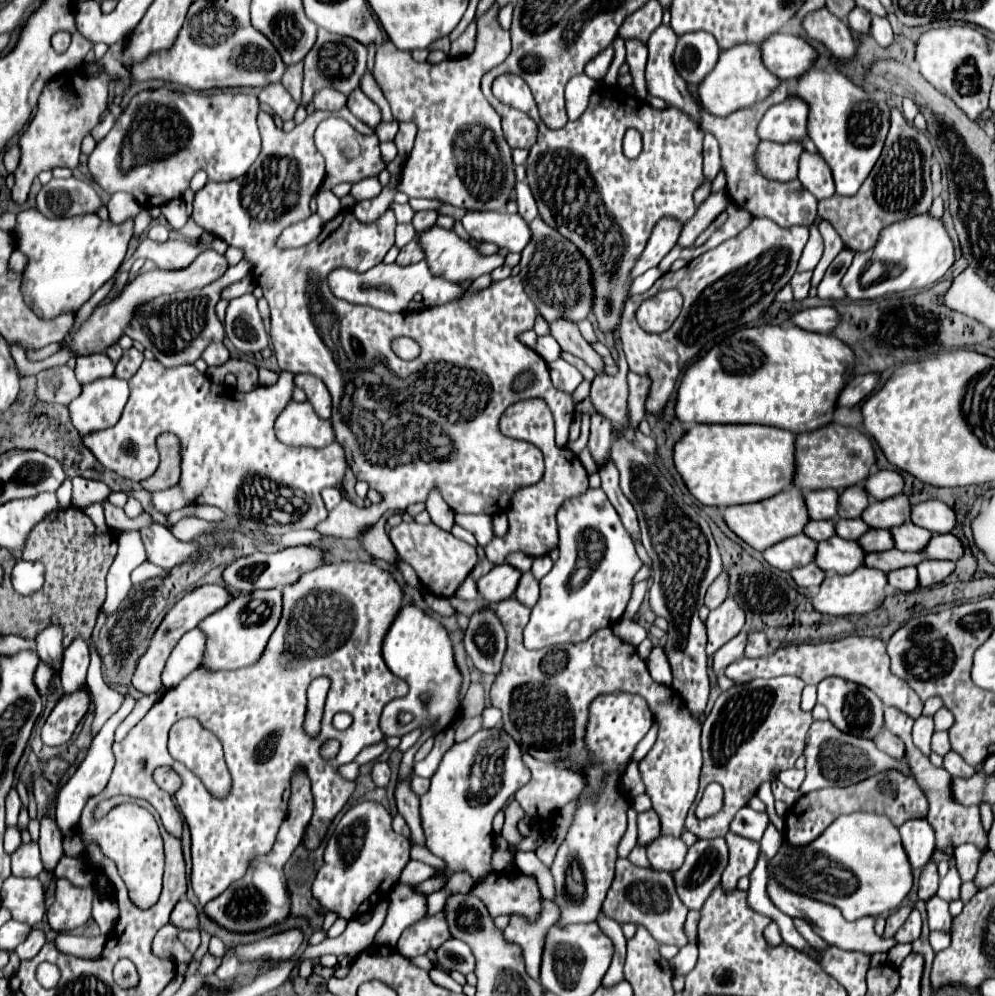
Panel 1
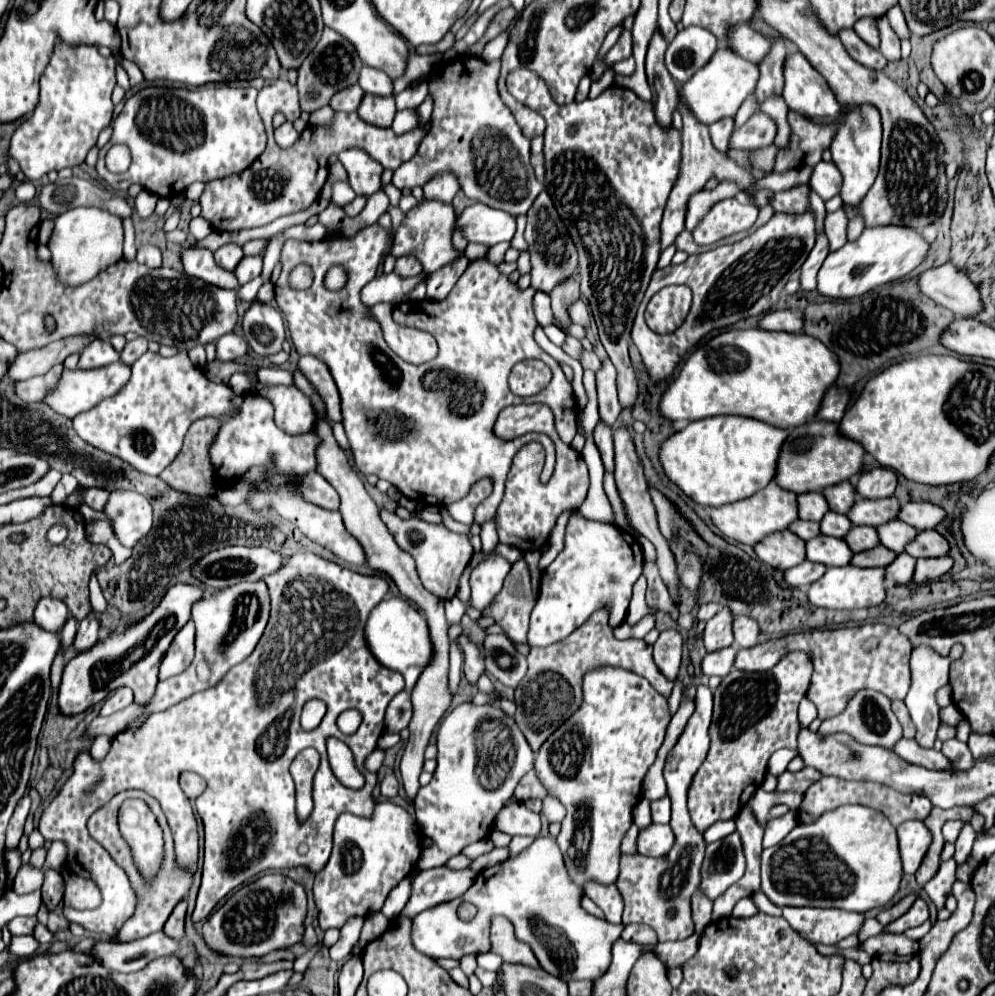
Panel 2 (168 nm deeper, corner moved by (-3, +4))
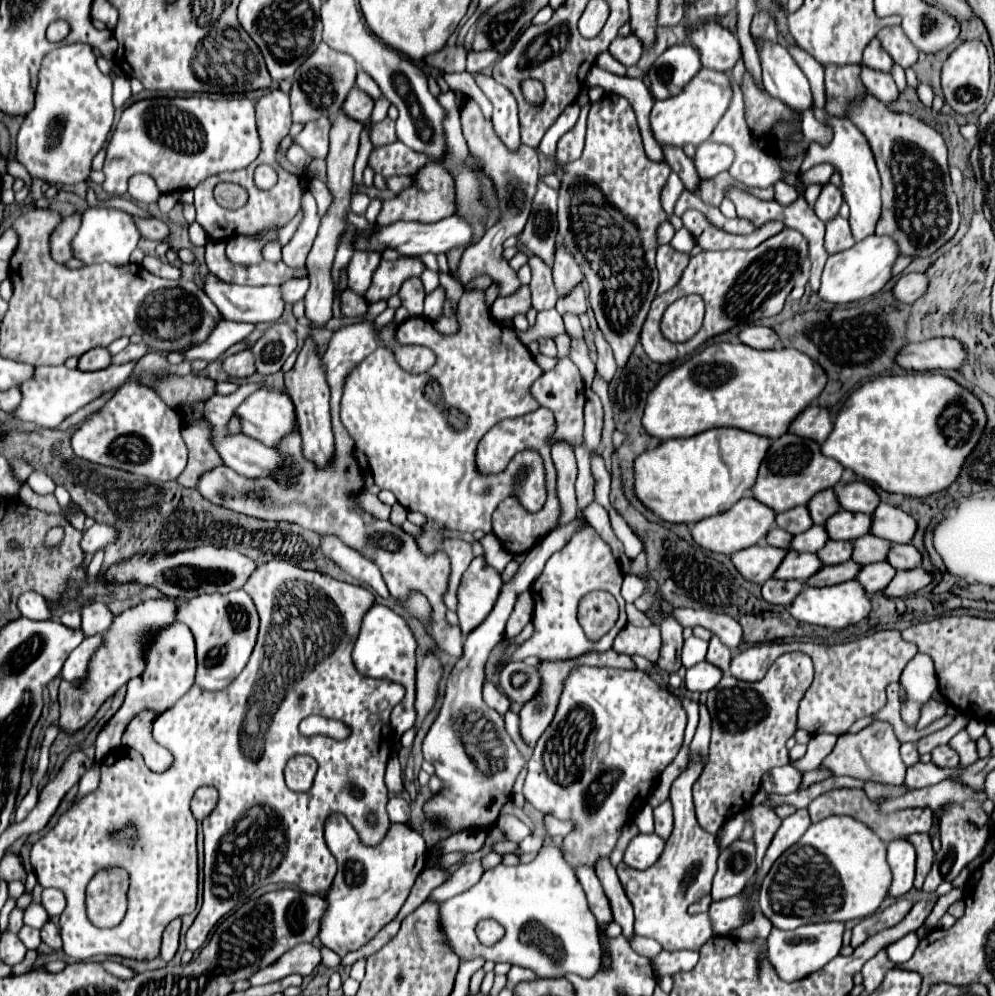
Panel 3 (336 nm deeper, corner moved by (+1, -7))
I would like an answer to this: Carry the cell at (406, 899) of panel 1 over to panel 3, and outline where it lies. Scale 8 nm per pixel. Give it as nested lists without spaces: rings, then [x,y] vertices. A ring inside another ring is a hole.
[[[472,860],[472,862],[462,864],[442,886],[438,886],[438,888],[430,894],[430,900],[446,902],[448,898],[462,894],[464,890],[472,888],[472,886],[482,878],[482,872],[484,872],[482,860]]]

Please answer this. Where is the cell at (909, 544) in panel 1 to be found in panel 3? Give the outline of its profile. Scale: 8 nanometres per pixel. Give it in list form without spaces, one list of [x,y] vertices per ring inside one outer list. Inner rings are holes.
[[[864,534],[856,538],[852,550],[852,560],[860,564],[872,564],[872,562],[882,562],[890,550],[890,544],[884,542],[882,538],[876,538],[872,534]]]

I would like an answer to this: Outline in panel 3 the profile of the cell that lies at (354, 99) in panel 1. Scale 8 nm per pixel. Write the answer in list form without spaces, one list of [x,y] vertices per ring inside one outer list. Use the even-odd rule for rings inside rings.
[[[384,118],[382,122],[372,124],[372,128],[370,128],[370,138],[372,138],[372,144],[374,144],[374,146],[386,146],[386,144],[396,142],[398,138],[396,138],[394,120]]]

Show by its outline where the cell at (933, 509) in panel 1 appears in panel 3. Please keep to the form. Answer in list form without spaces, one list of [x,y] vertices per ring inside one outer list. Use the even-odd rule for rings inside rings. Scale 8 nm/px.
[[[882,502],[872,514],[870,534],[878,538],[884,538],[892,544],[908,544],[914,532],[916,532],[916,520],[910,514],[902,512],[900,508]]]

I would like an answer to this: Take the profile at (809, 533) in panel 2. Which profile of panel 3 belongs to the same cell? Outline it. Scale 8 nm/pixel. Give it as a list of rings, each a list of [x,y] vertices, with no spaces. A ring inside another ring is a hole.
[[[772,528],[768,534],[766,534],[766,544],[770,546],[776,546],[776,548],[788,548],[790,540],[792,540],[792,534],[780,530],[780,528]]]

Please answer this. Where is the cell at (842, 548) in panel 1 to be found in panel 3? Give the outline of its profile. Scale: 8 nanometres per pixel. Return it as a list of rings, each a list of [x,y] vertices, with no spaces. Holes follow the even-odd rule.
[[[788,552],[784,556],[784,562],[780,562],[780,568],[776,570],[776,580],[806,580],[812,574],[816,574],[822,568],[822,562],[816,554],[800,554],[800,552]]]

